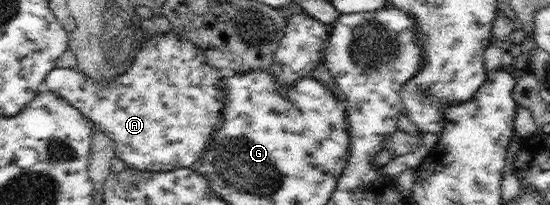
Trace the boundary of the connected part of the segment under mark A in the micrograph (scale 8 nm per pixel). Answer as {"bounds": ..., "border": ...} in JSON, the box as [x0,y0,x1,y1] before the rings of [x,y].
{"bounds":[44,34,225,172],"border":[[[162,34],[162,36],[154,36],[147,40],[142,47],[138,49],[135,59],[132,64],[127,68],[127,72],[123,72],[118,75],[114,81],[98,81],[95,83],[90,77],[87,77],[83,72],[80,72],[75,67],[72,68],[53,68],[48,75],[46,75],[44,82],[44,89],[50,89],[54,94],[66,99],[71,106],[74,106],[82,115],[87,116],[99,128],[103,128],[103,131],[113,140],[116,157],[121,158],[128,167],[137,168],[141,171],[152,172],[164,172],[175,168],[192,168],[198,160],[203,157],[204,151],[209,147],[211,143],[211,136],[213,132],[219,128],[219,124],[223,122],[222,111],[224,111],[225,88],[221,83],[221,72],[211,64],[207,63],[205,52],[188,42],[188,40],[182,40],[180,36],[170,36],[170,34]]]}

